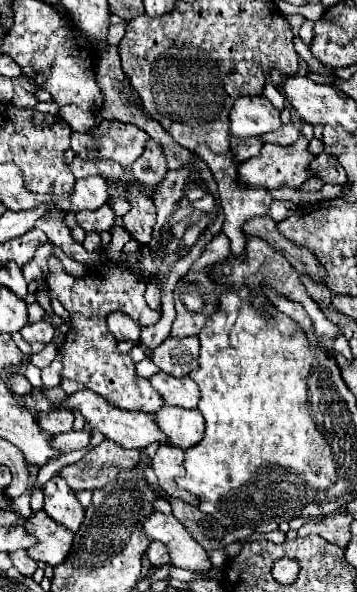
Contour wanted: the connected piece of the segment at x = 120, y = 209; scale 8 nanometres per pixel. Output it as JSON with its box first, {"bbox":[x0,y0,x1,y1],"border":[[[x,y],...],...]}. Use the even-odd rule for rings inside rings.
{"bbox":[108,196,130,216],"border":[[[110,196],[108,203],[110,204],[111,208],[114,208],[114,213],[117,216],[123,216],[130,209],[130,204],[124,197]]]}

